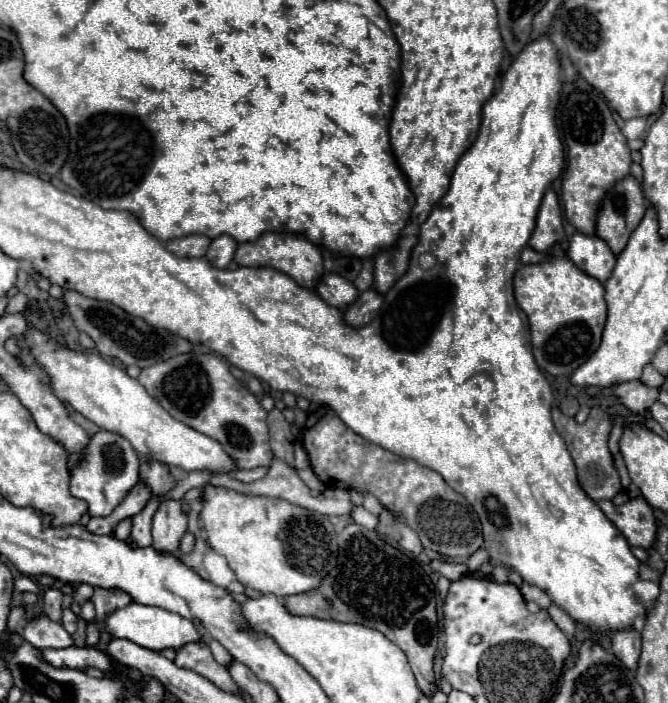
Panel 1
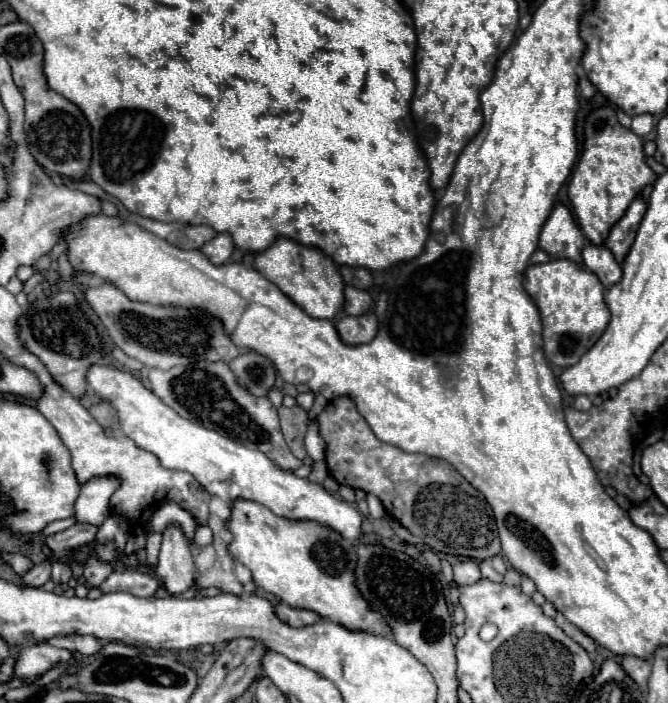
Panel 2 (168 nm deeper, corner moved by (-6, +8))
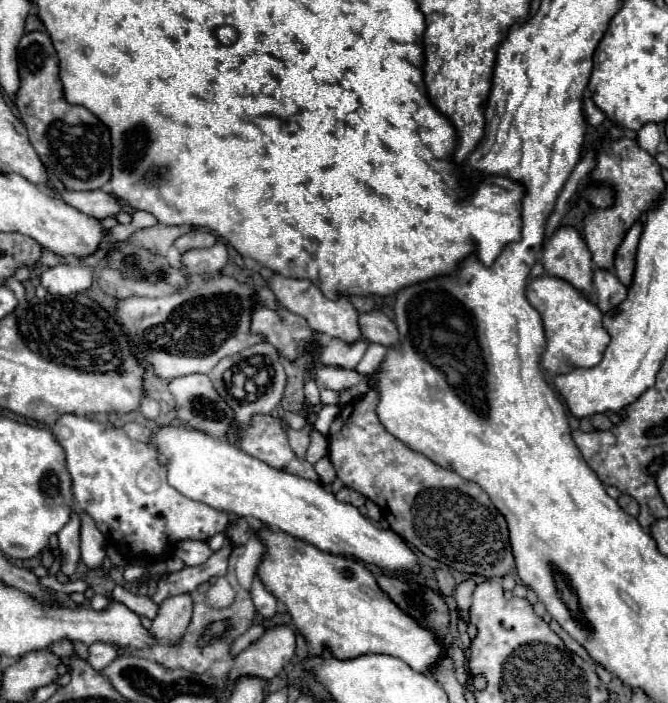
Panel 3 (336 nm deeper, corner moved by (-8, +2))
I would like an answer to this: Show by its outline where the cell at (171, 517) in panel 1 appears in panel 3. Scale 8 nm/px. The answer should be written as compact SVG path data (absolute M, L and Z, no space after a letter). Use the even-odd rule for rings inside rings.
M189 595L169 597L169 601L163 601L159 615L153 619L153 625L149 629L151 637L167 645L177 645L183 639L185 629L189 625L191 609L193 609L193 601Z

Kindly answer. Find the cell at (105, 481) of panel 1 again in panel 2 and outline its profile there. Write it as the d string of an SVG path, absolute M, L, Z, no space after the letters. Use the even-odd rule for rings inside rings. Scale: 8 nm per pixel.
M115 475L93 477L81 485L81 493L75 501L75 519L79 523L101 525L103 519L111 513L109 497L119 489L121 479Z

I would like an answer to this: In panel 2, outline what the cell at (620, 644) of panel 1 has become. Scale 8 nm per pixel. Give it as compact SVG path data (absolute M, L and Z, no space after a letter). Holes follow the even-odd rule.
M625 655L621 661L621 667L627 671L627 675L631 675L631 679L635 679L639 683L639 687L647 687L647 679L651 675L651 661L649 659L639 659L633 655Z

